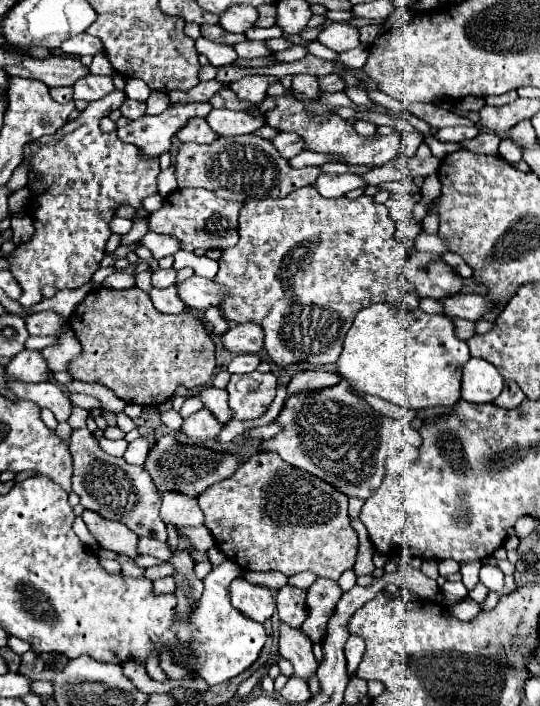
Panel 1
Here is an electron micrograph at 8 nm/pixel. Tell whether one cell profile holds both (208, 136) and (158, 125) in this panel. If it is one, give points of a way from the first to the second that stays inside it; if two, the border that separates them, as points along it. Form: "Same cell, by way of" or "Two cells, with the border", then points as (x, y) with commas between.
Two cells, with the border (175, 135), (190, 119), (196, 117), (206, 118)

